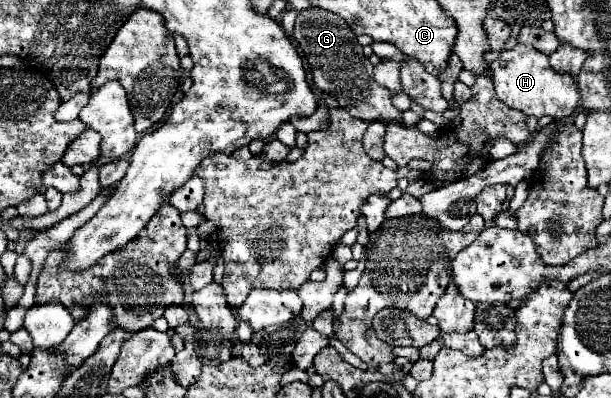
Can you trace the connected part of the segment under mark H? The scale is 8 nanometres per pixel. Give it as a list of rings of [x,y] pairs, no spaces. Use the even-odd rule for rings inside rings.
[[[515,45],[511,51],[503,51],[497,61],[491,63],[491,73],[493,73],[493,83],[495,83],[495,93],[497,97],[509,105],[511,109],[521,111],[523,115],[531,117],[555,117],[555,119],[567,119],[571,117],[581,101],[577,83],[571,75],[561,75],[557,73],[549,57],[531,45]]]

